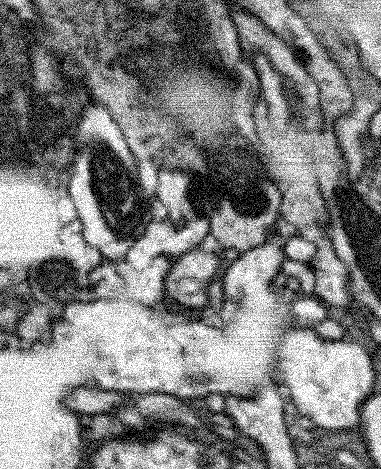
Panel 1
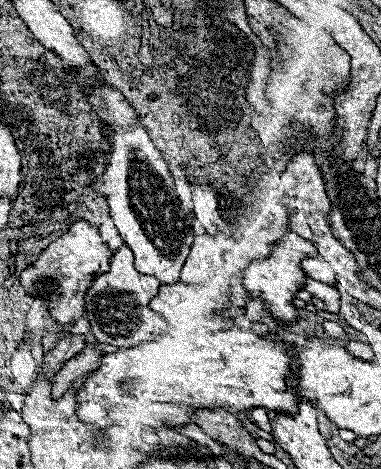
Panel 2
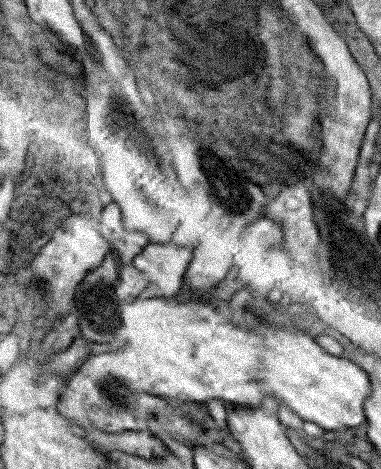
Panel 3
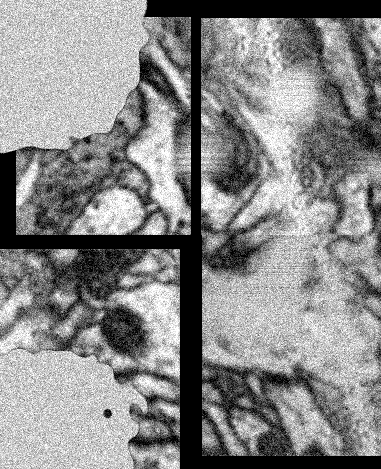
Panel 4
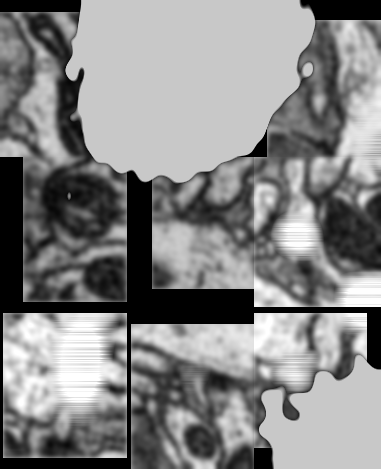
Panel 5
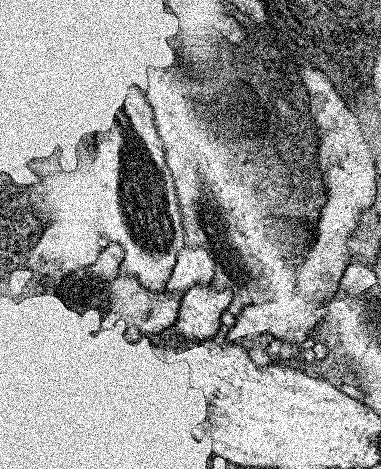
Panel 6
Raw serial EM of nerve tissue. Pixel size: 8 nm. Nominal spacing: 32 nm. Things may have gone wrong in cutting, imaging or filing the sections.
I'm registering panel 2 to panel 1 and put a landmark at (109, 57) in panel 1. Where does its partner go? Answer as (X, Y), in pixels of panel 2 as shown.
(152, 89)

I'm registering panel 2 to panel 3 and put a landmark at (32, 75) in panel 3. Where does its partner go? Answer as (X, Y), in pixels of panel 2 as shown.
(38, 96)

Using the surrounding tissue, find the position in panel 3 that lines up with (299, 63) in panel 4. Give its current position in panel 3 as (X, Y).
(244, 78)

